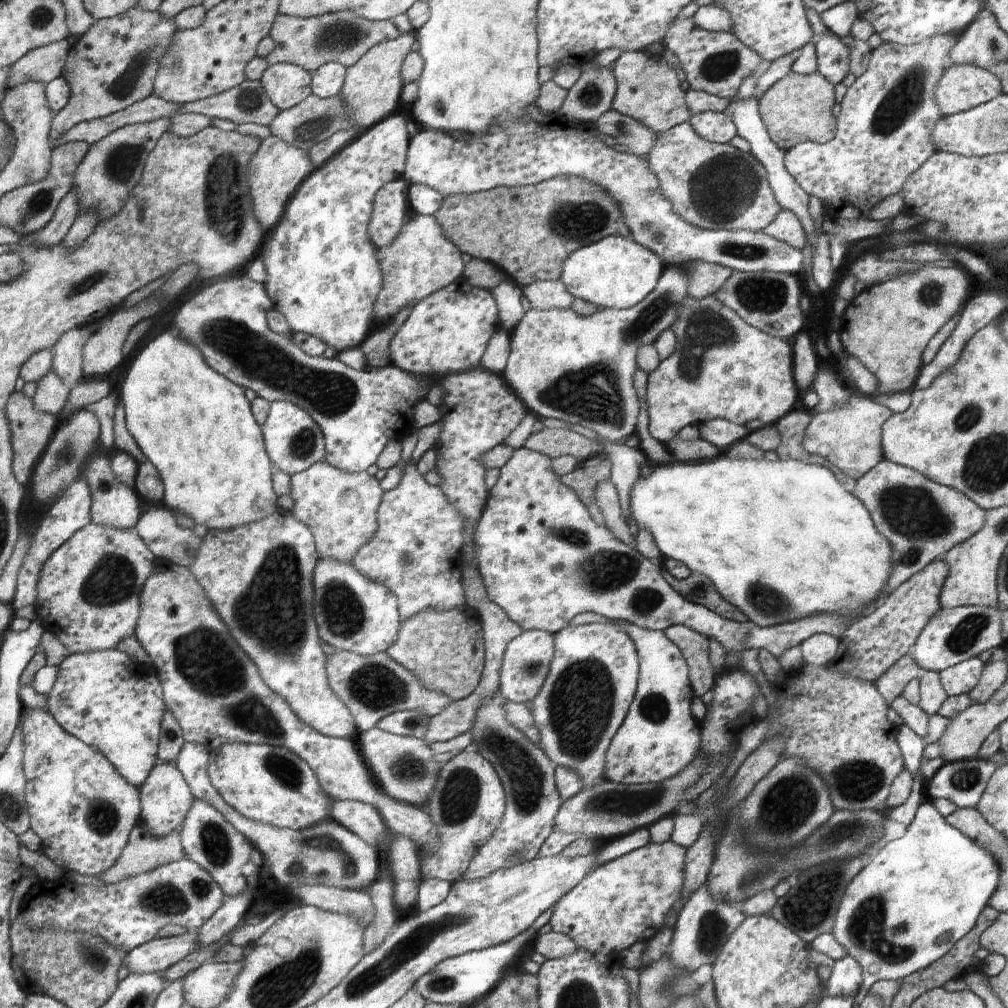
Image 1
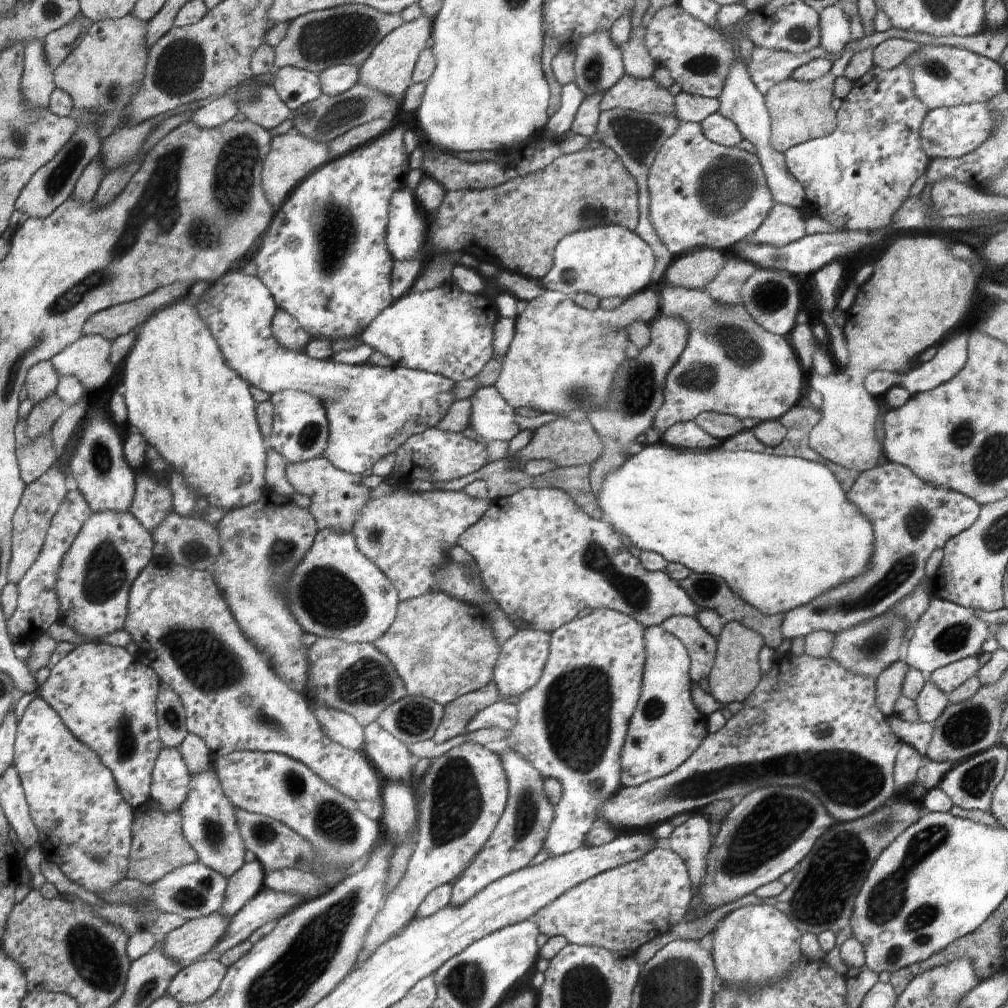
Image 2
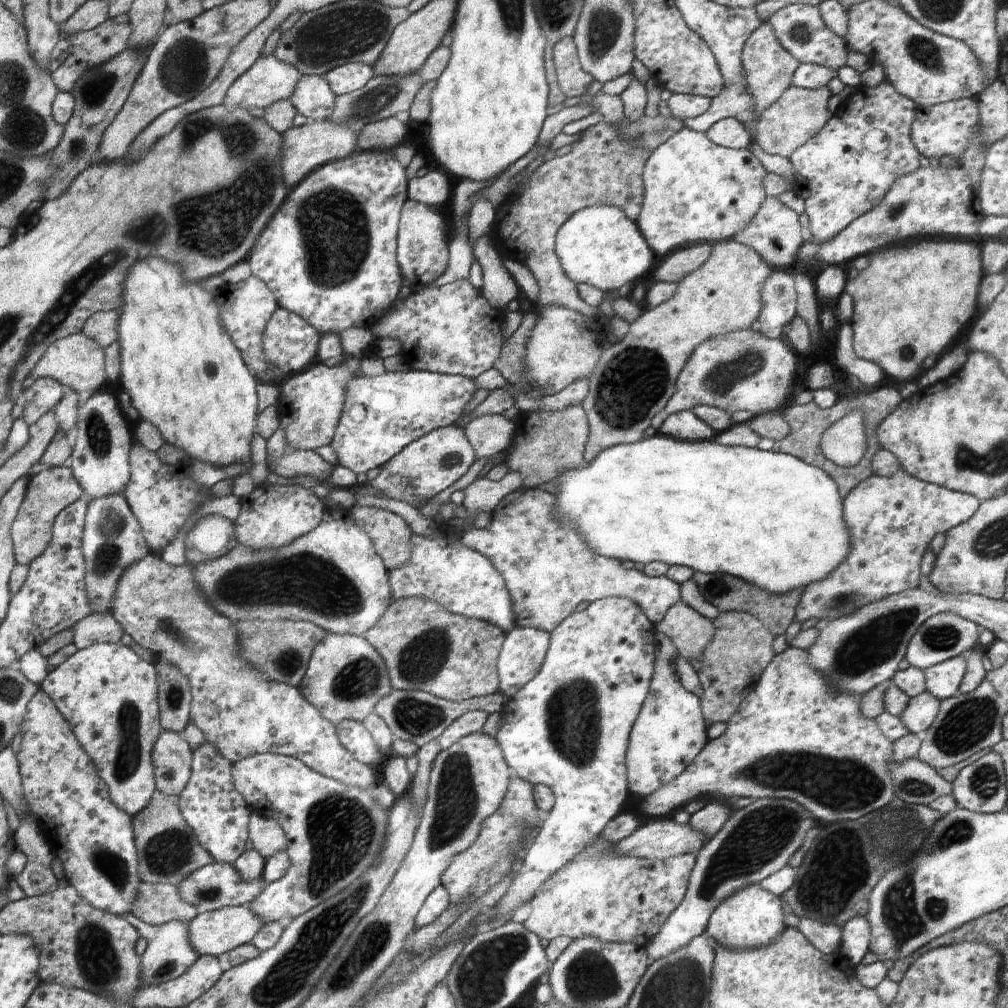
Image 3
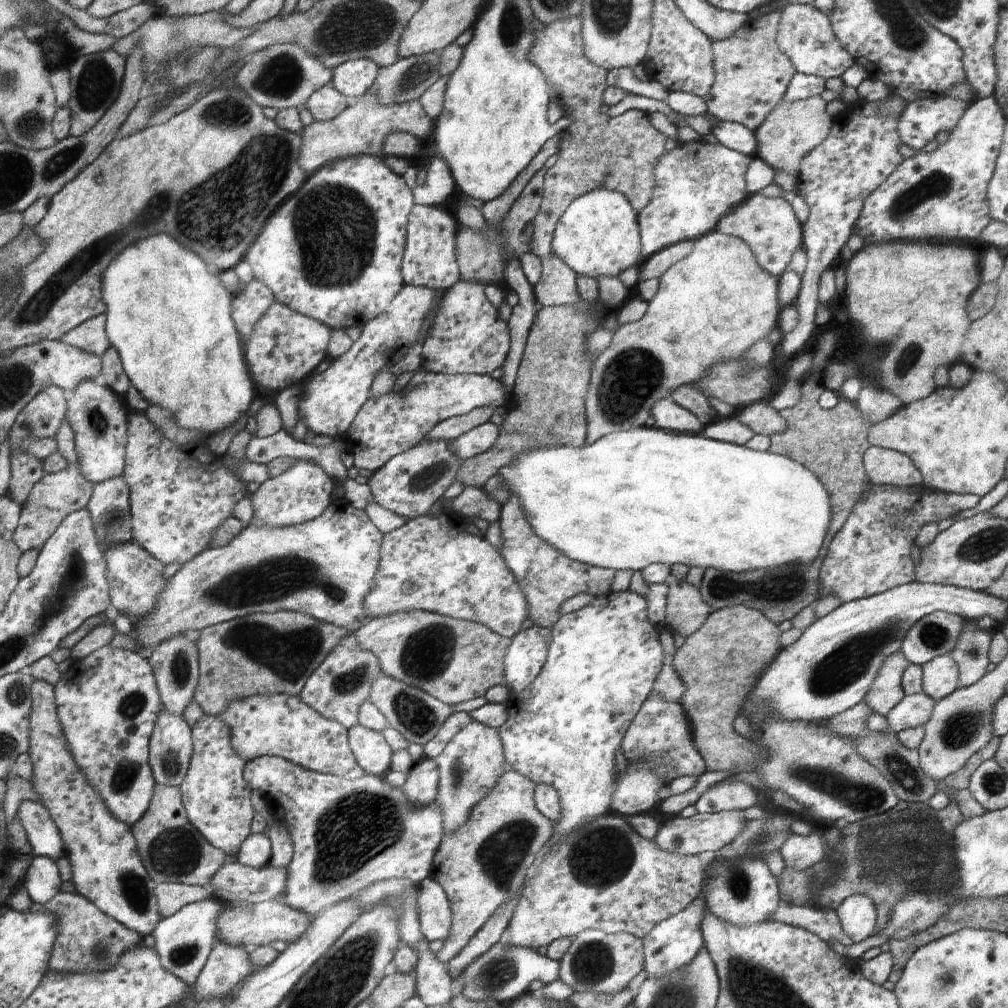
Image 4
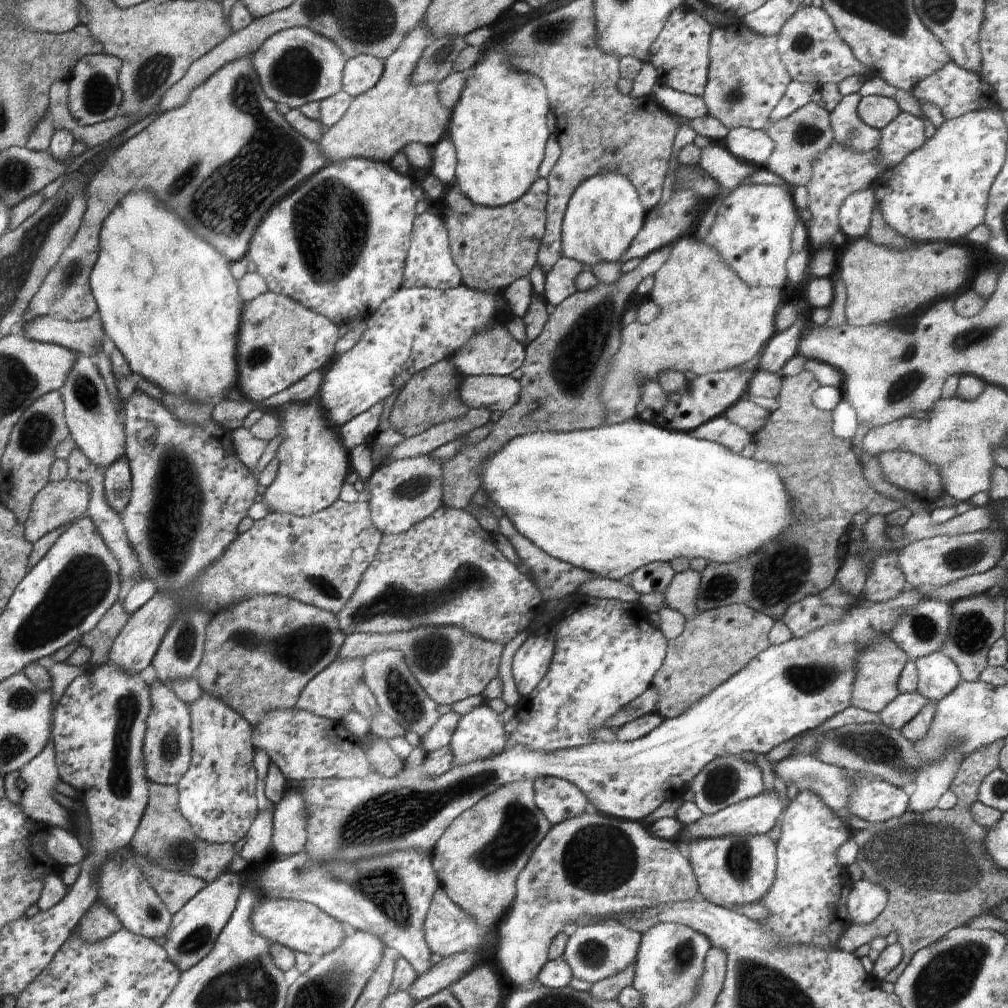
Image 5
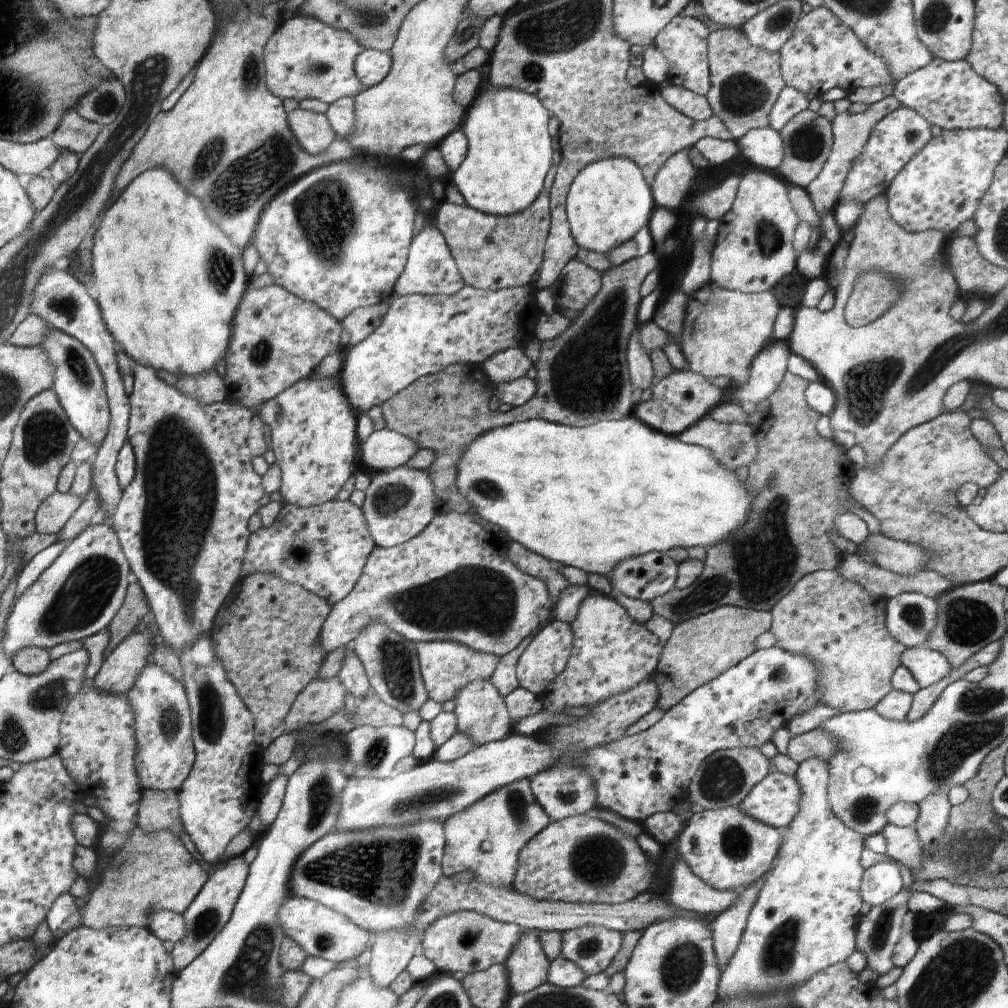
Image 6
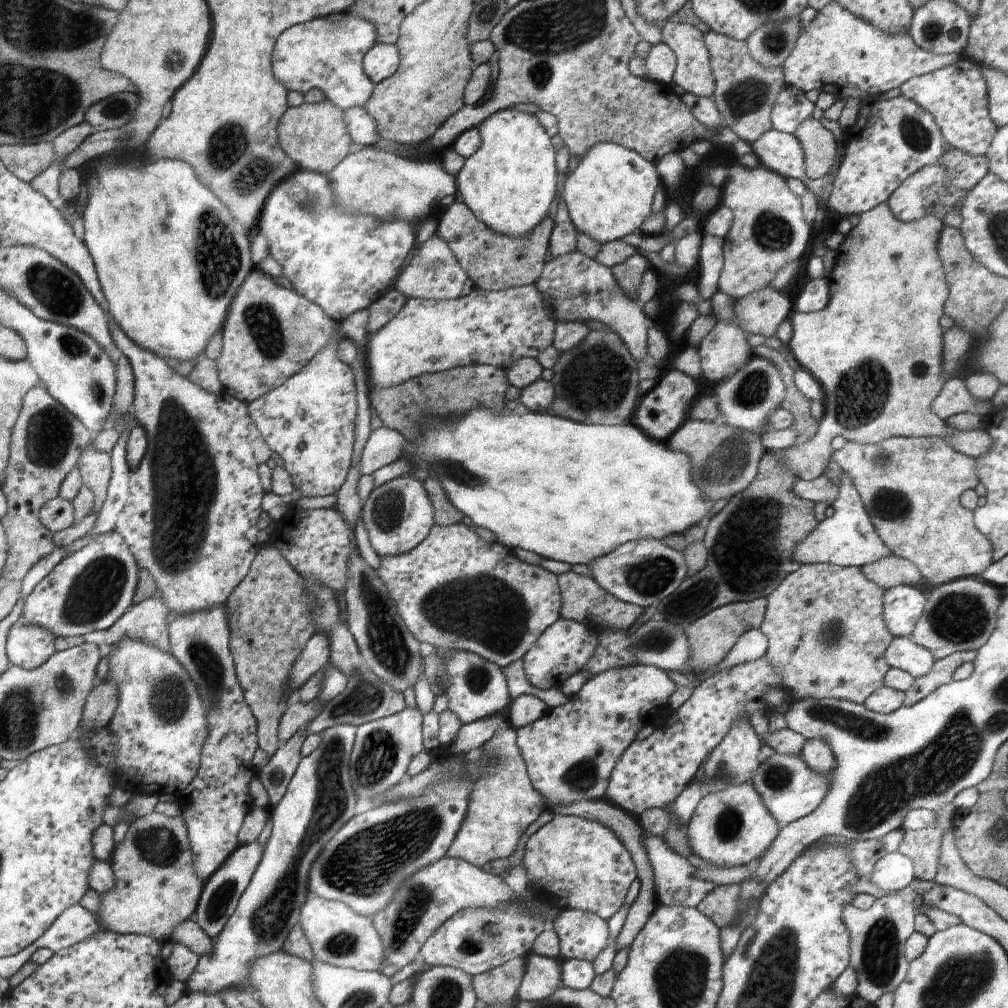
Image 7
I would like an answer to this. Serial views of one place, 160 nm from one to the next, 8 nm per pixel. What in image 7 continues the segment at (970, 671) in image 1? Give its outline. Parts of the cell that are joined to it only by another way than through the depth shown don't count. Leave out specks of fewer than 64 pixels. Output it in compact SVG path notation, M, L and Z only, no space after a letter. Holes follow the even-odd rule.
M894 638L886 650L886 660L890 668L908 672L912 677L928 674L935 664L930 650L915 644L911 638Z

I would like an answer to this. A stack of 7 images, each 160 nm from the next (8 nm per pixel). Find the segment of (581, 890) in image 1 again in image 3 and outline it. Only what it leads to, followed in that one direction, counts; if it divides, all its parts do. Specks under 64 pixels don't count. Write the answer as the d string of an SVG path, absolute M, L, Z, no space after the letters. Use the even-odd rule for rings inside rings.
M600 836L594 845L586 847L580 855L545 880L537 894L529 900L530 915L522 924L550 941L562 935L572 940L591 936L605 943L634 943L646 948L685 898L697 855L696 852L688 852L664 860L621 857L613 852L613 844L602 841Z

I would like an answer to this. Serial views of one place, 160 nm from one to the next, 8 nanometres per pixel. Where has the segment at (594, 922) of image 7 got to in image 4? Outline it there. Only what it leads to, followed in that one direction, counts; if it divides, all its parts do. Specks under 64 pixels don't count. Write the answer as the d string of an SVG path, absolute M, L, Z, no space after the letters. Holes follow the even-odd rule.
M586 929L572 939L559 964L561 975L558 979L574 988L575 993L589 991L612 996L628 989L630 981L645 969L644 940L626 932L607 934L599 929Z

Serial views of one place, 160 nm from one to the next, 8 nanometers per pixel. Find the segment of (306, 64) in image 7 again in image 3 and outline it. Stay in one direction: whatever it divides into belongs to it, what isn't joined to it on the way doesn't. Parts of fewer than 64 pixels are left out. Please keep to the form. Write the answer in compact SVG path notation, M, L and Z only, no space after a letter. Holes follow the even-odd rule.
M274 55L262 56L228 90L223 105L227 109L266 108L280 99L288 99L301 80L302 74L293 65L279 61Z

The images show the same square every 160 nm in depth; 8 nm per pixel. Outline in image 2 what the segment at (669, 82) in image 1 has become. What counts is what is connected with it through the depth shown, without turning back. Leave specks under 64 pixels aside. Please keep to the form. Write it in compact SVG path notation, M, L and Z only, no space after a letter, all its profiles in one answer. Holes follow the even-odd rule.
M628 73L603 94L599 109L608 111L616 107L641 113L658 113L676 117L675 96L651 77L633 77Z

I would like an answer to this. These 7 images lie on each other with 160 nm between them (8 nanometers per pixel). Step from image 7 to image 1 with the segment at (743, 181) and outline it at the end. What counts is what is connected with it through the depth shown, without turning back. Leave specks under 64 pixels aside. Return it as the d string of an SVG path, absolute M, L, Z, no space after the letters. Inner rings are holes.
M782 209L764 232L774 239L785 241L790 246L798 248L798 250L800 248L805 250L807 247L804 228L805 226L802 226L801 221L794 212Z

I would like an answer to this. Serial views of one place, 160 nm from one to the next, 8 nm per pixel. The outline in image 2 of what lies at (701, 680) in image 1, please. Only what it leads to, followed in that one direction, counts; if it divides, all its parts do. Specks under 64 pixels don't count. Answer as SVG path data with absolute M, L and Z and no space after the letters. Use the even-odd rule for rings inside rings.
M676 615L666 619L660 625L678 637L690 649L692 660L691 676L694 682L708 678L716 662L717 639L709 632L696 617Z

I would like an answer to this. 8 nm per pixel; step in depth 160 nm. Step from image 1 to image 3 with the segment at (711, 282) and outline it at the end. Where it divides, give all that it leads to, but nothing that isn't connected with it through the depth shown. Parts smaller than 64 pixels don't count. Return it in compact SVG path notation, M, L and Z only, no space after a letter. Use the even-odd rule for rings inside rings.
M693 244L666 256L656 272L650 275L656 281L680 283L691 272L698 270L709 258L713 244Z

